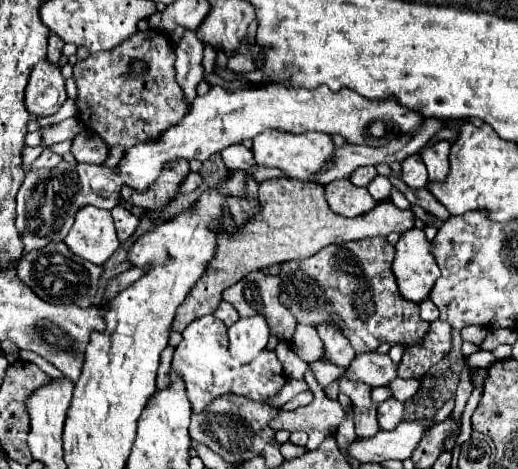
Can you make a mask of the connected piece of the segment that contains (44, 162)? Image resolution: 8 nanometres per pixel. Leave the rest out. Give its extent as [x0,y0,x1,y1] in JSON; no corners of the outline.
[31,147,61,167]

